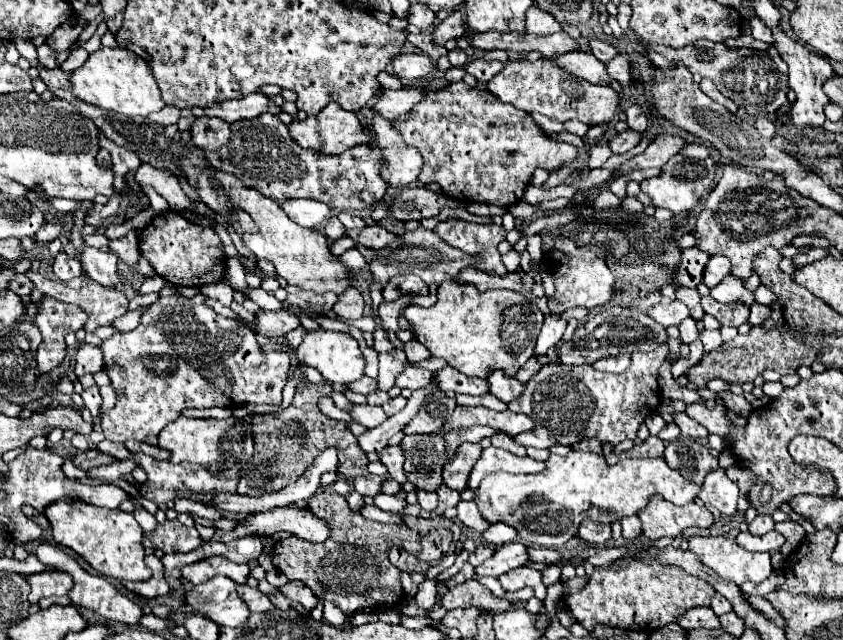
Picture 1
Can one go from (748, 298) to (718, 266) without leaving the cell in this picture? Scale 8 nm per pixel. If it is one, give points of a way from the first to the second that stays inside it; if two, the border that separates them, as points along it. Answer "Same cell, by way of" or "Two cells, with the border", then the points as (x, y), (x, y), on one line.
Two cells, with the border (710, 289), (715, 288), (716, 286), (718, 286), (720, 282), (722, 282), (722, 280), (725, 277), (729, 277), (729, 275), (731, 275)

